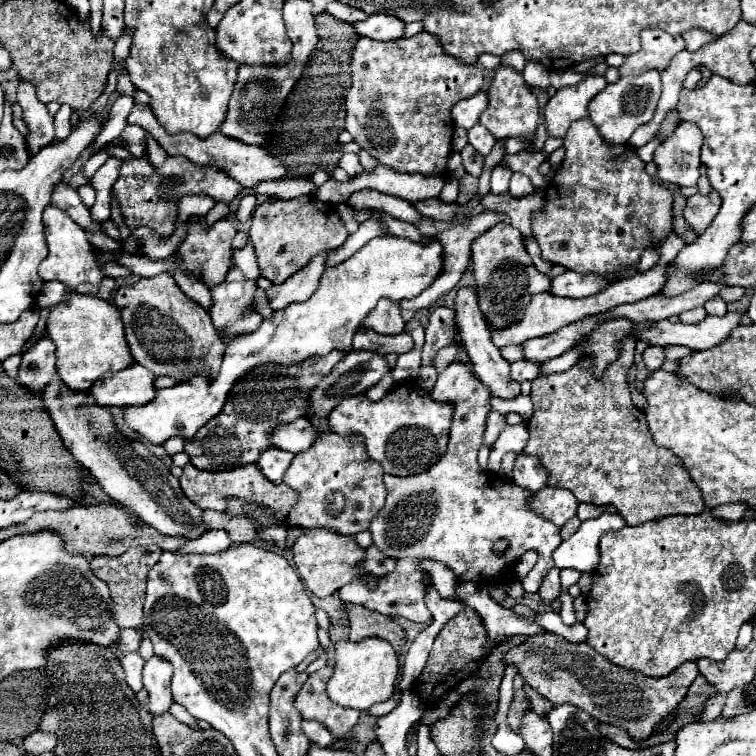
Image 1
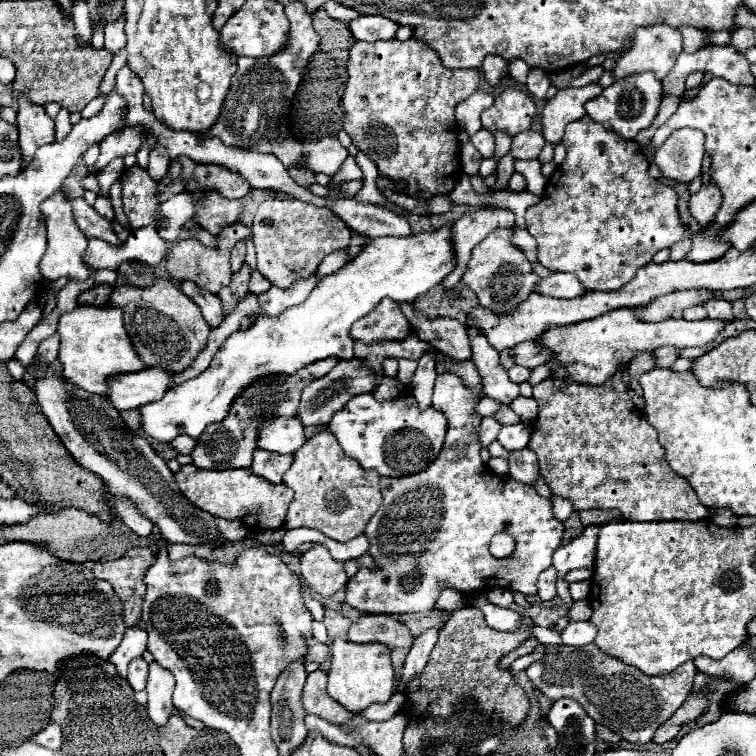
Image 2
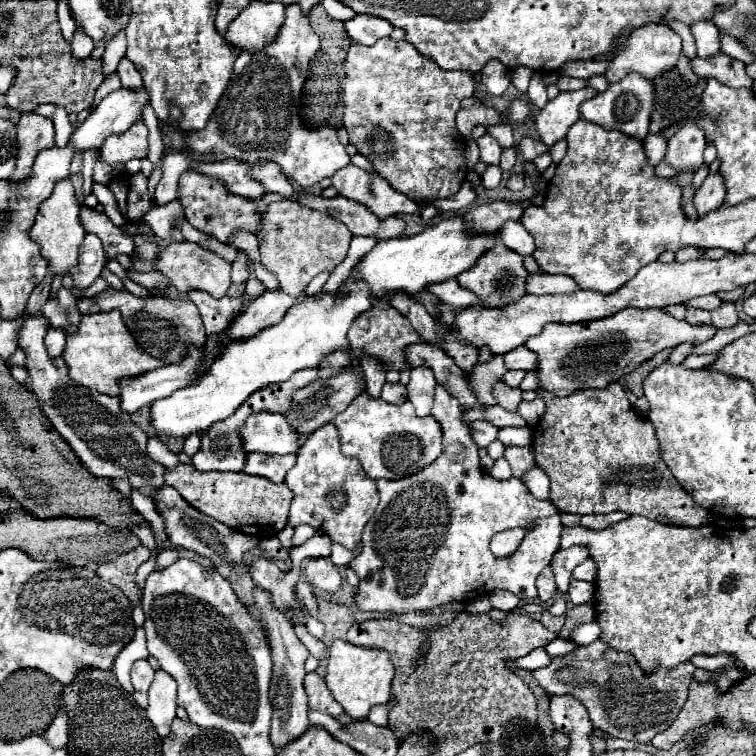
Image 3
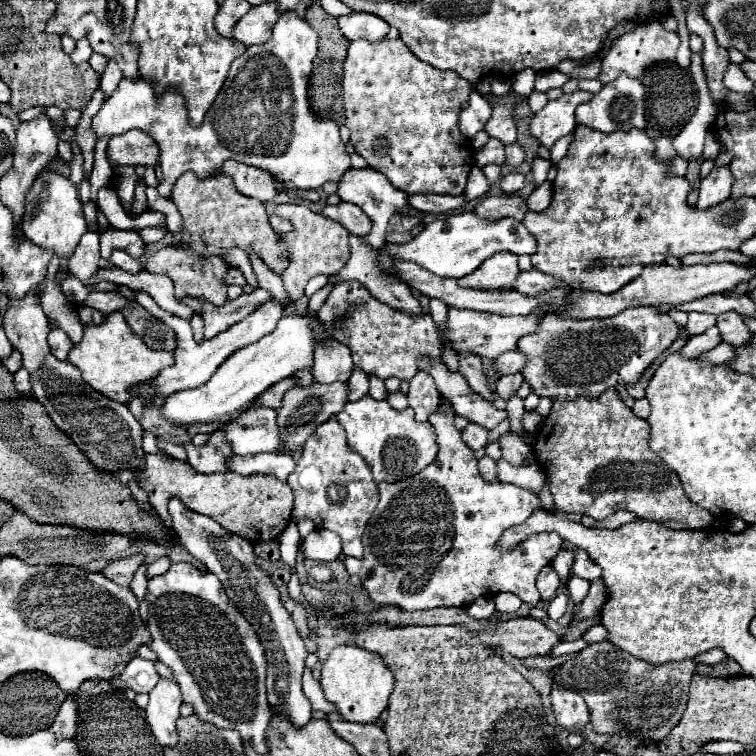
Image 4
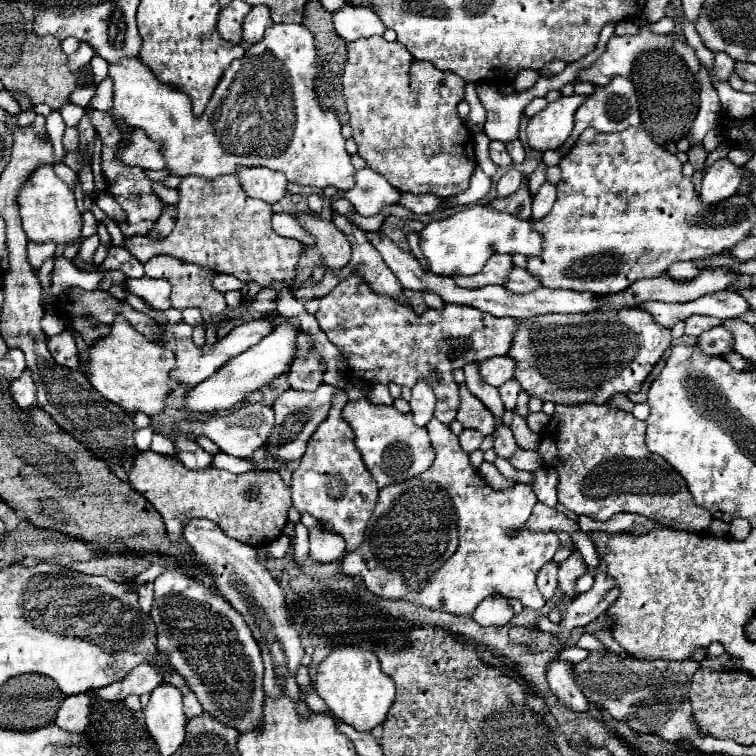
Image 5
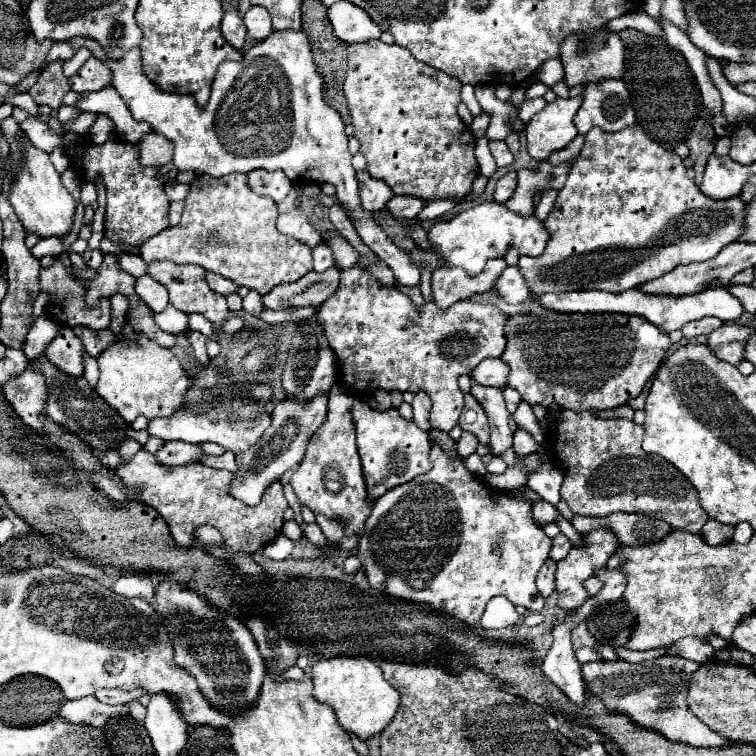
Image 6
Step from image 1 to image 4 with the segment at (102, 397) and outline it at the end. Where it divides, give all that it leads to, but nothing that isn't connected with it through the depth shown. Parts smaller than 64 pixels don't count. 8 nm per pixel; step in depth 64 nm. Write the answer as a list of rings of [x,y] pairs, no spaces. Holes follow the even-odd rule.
[[[144,291],[134,292],[136,301],[146,308],[150,314],[155,318],[160,318],[162,322],[166,322],[170,328],[174,328],[176,336],[178,336],[178,360],[174,362],[174,366],[170,368],[164,368],[164,372],[158,372],[158,376],[154,376],[148,384],[140,384],[136,388],[130,390],[130,402],[128,402],[128,410],[140,418],[142,416],[142,406],[144,406],[144,400],[148,396],[154,396],[156,398],[162,398],[162,396],[170,396],[172,392],[178,392],[178,390],[186,390],[186,388],[196,388],[200,384],[204,384],[206,380],[210,380],[212,372],[226,360],[228,354],[232,354],[234,350],[242,348],[242,346],[248,346],[256,340],[260,340],[262,336],[266,336],[268,332],[272,332],[278,324],[278,320],[286,314],[286,306],[282,302],[278,302],[276,298],[268,298],[266,302],[262,302],[254,312],[250,312],[244,320],[236,322],[234,326],[230,326],[228,330],[220,332],[218,336],[210,338],[210,340],[204,340],[202,344],[194,342],[192,338],[192,328],[190,328],[190,322],[176,316],[176,314],[170,314],[162,310],[154,300]]]

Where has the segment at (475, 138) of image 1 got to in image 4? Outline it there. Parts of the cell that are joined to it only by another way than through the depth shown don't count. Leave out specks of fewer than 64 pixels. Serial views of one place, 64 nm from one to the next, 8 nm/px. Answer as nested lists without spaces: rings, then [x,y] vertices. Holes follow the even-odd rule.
[[[490,138],[474,156],[474,164],[478,168],[484,168],[486,164],[504,164],[504,144],[496,138]]]

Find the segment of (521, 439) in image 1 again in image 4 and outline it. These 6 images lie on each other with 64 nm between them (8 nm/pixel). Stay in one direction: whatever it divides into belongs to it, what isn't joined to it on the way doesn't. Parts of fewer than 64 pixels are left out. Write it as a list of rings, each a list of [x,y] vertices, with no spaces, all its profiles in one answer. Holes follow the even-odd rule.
[[[504,458],[498,460],[498,468],[496,468],[498,480],[500,482],[512,482],[518,484],[522,488],[528,488],[534,494],[540,494],[540,490],[546,484],[546,474],[542,472],[540,465],[533,464],[530,466],[514,467],[510,466]]]

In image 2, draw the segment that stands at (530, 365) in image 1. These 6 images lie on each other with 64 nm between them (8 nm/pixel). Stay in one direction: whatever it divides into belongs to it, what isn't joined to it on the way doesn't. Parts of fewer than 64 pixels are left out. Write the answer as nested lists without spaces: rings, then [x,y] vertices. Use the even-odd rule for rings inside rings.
[[[514,364],[512,368],[508,370],[508,376],[510,380],[513,382],[524,382],[524,380],[528,380],[530,378],[530,368],[524,368],[524,366],[518,366],[518,364]]]

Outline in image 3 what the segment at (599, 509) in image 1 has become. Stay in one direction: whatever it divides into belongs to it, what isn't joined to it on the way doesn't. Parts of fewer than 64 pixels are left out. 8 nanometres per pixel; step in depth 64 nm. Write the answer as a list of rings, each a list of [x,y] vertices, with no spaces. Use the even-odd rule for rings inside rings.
[[[610,512],[610,514],[584,514],[582,516],[582,526],[584,528],[608,528],[614,522],[620,522],[628,518],[624,512]]]

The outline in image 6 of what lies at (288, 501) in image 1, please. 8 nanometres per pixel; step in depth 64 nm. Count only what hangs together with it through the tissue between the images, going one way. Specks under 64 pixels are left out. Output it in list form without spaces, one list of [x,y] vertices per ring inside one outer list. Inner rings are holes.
[[[140,450],[132,460],[122,460],[120,468],[114,474],[122,480],[116,482],[112,478],[92,474],[92,482],[116,502],[130,498],[154,506],[166,520],[170,534],[178,546],[194,546],[194,528],[198,524],[212,524],[226,540],[226,550],[214,550],[216,556],[226,556],[236,550],[246,550],[254,554],[262,546],[270,544],[280,534],[284,524],[284,510],[288,508],[288,500],[284,496],[280,480],[274,480],[266,488],[258,506],[248,506],[230,494],[230,484],[236,478],[232,472],[208,468],[204,464],[164,466],[156,460],[154,454],[146,450]]]

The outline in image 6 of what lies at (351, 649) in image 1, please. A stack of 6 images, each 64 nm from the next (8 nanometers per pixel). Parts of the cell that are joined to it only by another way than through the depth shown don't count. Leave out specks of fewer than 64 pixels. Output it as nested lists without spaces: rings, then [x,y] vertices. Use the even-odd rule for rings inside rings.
[[[332,656],[318,660],[312,666],[312,682],[314,698],[328,704],[336,712],[340,726],[362,740],[382,732],[398,708],[398,690],[382,676],[378,660],[370,656]]]

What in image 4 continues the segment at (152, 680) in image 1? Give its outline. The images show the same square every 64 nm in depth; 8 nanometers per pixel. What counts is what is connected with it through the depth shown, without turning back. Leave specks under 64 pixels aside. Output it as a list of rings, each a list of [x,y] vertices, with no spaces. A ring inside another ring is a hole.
[[[160,678],[150,692],[150,702],[146,706],[146,722],[150,724],[160,746],[172,746],[178,740],[176,720],[180,718],[180,704],[182,698],[178,684],[174,680]]]

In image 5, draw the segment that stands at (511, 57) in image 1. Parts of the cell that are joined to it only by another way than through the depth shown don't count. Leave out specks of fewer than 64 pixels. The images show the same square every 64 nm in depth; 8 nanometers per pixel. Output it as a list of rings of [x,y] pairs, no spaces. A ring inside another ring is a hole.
[[[520,70],[518,72],[518,76],[516,76],[516,80],[514,80],[514,90],[516,92],[526,92],[526,90],[530,90],[532,86],[534,86],[534,82],[538,80],[538,72],[536,70]]]

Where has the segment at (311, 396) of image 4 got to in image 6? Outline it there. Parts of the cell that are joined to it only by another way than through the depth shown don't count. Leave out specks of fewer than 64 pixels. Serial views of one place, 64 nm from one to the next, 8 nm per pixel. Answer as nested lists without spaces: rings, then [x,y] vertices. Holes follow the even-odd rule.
[[[320,392],[312,400],[302,402],[302,404],[300,400],[292,400],[292,398],[278,400],[272,412],[272,426],[258,440],[256,448],[250,448],[250,452],[236,454],[240,470],[236,472],[238,478],[232,484],[232,496],[236,496],[248,506],[256,506],[264,494],[264,488],[268,488],[272,480],[280,478],[288,468],[300,464],[310,436],[322,426],[322,420],[326,418],[326,410],[328,410],[326,392]]]

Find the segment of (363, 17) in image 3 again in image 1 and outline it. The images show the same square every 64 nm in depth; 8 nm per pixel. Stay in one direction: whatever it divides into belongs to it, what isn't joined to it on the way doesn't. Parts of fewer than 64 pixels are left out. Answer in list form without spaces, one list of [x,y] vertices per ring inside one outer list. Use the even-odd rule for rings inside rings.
[[[372,14],[362,22],[354,24],[356,32],[360,36],[370,36],[374,40],[396,40],[404,36],[406,24],[398,20],[396,16],[386,16],[386,14]]]

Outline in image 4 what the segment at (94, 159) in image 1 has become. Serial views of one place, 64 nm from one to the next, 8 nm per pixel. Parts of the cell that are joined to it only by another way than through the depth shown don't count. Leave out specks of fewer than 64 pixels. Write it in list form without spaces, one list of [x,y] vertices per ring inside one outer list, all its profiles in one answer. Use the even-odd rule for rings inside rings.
[[[128,130],[108,142],[108,160],[114,164],[154,166],[158,162],[156,142],[142,130]]]

